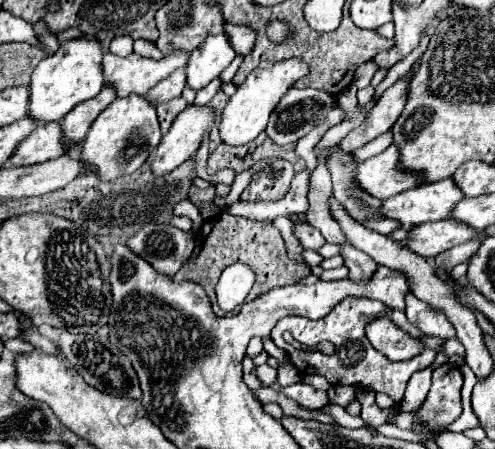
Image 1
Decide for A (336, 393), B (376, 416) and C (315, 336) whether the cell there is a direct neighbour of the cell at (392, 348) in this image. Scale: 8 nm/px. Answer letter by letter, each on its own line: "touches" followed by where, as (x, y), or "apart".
A: apart
B: apart
C: touches (401, 329)

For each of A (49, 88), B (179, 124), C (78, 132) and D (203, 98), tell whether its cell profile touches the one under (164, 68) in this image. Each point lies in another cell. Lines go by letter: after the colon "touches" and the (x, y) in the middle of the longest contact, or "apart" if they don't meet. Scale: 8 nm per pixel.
A: touches (101, 70)
B: apart
C: touches (112, 88)
D: apart

